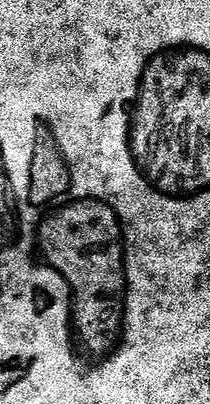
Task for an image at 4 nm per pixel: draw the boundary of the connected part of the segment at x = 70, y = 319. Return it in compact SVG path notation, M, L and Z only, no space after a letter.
M55 196L43 212L39 212L39 220L35 220L35 232L31 232L31 246L45 246L49 258L57 268L61 268L73 286L77 288L77 310L71 308L67 312L67 328L81 328L85 342L69 342L71 356L83 364L83 368L93 370L103 368L103 364L115 360L115 355L123 352L123 344L127 344L127 307L131 292L131 276L129 274L129 234L127 224L123 220L123 212L111 204L106 198L84 198L83 196Z

